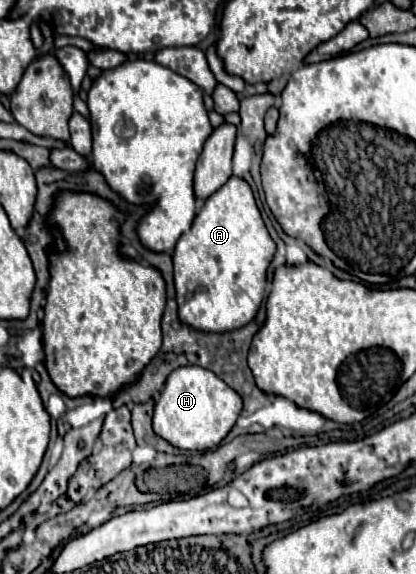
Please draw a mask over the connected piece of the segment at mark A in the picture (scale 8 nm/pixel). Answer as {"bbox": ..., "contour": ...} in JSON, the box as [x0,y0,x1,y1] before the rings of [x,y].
{"bbox":[173,177,275,331],"contour":[[[229,177],[229,181],[215,191],[201,207],[201,213],[195,217],[191,229],[177,241],[173,251],[175,265],[175,289],[179,303],[179,319],[197,331],[235,331],[255,319],[259,305],[265,297],[267,269],[275,255],[275,243],[271,241],[267,227],[261,219],[261,213],[255,205],[251,187],[239,179]]]}

